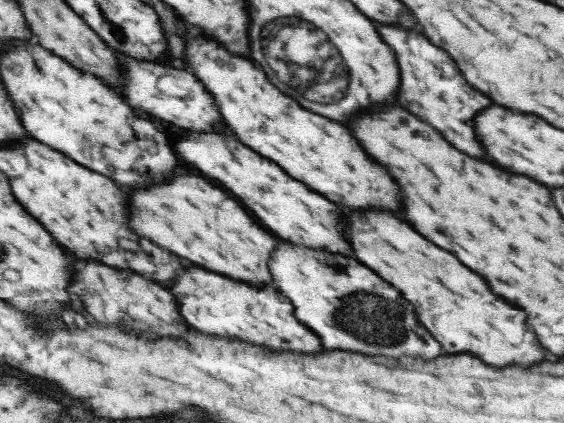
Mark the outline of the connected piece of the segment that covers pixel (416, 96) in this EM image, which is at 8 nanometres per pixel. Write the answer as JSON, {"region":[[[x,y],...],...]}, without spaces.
{"region":[[[376,24],[376,30],[380,38],[394,50],[396,64],[400,68],[400,92],[398,92],[398,104],[406,108],[410,114],[418,116],[432,128],[436,128],[444,140],[448,140],[456,150],[484,160],[484,150],[480,148],[474,132],[472,132],[472,118],[478,110],[488,108],[492,104],[484,94],[470,88],[464,78],[460,76],[456,64],[436,46],[432,46],[424,36],[406,32],[394,26],[382,26]]]}

